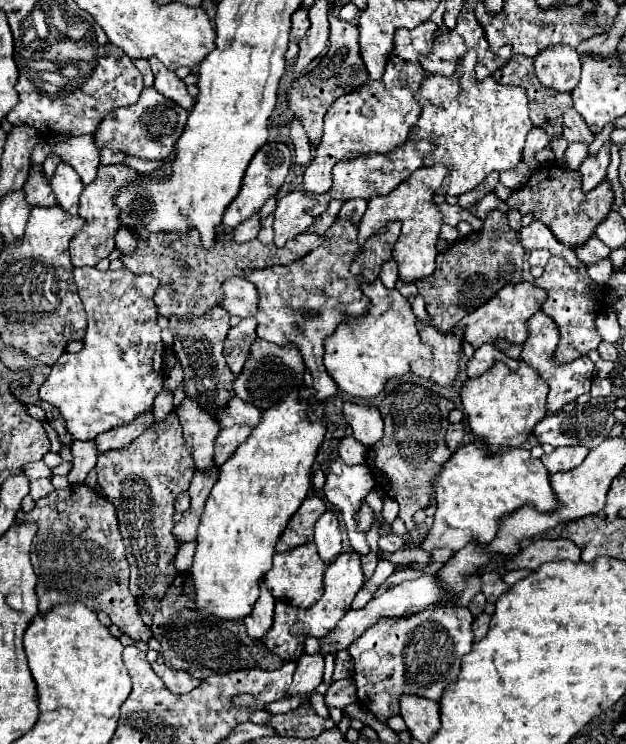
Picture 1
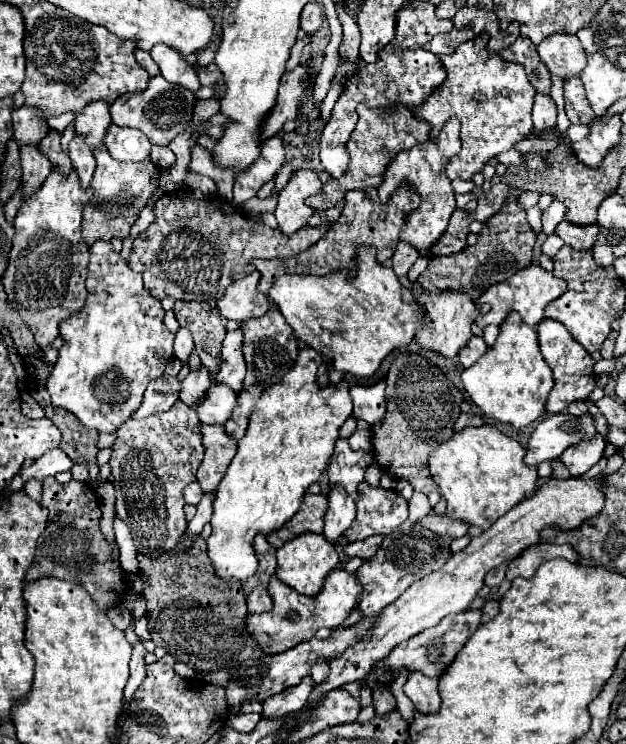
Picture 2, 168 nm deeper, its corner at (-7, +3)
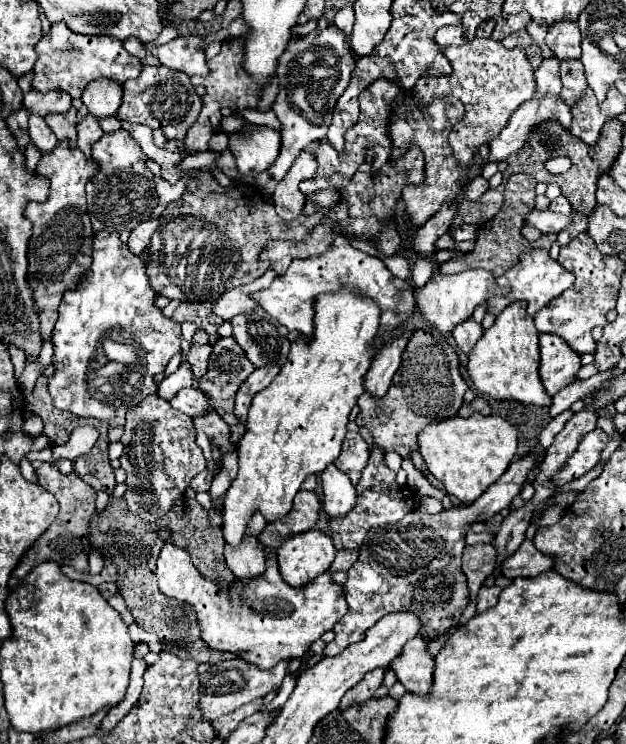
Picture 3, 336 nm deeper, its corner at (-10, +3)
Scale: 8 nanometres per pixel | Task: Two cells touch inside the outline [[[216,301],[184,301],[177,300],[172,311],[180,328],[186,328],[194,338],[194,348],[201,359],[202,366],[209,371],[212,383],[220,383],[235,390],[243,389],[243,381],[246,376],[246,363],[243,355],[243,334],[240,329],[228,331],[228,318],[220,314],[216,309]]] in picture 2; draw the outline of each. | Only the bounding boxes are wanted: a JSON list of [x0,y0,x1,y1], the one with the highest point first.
[[172,300,227,383],[218,329,246,392]]

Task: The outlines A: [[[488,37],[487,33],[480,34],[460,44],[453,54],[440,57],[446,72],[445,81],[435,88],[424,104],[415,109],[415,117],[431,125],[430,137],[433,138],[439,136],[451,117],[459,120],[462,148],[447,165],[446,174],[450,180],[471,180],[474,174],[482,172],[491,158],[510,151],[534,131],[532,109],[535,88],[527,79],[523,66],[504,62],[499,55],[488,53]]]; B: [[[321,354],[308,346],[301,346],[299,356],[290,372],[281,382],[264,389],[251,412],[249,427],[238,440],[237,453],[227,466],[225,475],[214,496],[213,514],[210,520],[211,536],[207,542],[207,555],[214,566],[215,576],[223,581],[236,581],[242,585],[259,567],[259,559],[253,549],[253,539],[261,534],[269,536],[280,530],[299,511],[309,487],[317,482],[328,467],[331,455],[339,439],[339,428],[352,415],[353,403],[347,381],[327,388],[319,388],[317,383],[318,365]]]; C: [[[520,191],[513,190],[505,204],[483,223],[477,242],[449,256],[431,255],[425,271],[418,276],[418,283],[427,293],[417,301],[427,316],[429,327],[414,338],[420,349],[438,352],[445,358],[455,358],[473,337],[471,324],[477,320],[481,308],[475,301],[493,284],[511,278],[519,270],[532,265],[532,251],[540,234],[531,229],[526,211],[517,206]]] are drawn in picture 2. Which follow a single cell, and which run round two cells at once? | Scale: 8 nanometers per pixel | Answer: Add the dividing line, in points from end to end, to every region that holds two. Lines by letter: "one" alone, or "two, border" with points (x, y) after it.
A: one
B: one
C: two, border (427, 293), (457, 290), (465, 293), (474, 302)

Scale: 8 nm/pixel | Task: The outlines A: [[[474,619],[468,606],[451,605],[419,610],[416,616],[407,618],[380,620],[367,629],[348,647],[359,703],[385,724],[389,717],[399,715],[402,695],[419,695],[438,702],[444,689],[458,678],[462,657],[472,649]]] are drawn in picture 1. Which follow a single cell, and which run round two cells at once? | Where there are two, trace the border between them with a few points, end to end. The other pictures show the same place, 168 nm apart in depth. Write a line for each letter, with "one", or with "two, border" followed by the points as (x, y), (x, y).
A: one

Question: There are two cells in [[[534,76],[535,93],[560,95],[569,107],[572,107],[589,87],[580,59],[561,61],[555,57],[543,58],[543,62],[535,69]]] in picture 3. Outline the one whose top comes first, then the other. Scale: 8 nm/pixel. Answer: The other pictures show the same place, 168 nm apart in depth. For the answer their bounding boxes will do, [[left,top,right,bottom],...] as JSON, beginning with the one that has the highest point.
[[535,58,562,95],[560,59,589,107]]

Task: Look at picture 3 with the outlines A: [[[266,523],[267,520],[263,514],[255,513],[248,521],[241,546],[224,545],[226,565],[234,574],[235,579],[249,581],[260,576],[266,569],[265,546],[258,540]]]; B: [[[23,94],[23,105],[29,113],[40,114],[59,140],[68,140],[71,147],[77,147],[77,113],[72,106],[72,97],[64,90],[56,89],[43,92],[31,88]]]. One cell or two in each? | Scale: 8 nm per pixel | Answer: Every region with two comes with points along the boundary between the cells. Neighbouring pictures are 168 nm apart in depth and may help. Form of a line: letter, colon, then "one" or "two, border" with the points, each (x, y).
A: one
B: two, border (71, 105), (64, 112), (50, 112), (45, 117)

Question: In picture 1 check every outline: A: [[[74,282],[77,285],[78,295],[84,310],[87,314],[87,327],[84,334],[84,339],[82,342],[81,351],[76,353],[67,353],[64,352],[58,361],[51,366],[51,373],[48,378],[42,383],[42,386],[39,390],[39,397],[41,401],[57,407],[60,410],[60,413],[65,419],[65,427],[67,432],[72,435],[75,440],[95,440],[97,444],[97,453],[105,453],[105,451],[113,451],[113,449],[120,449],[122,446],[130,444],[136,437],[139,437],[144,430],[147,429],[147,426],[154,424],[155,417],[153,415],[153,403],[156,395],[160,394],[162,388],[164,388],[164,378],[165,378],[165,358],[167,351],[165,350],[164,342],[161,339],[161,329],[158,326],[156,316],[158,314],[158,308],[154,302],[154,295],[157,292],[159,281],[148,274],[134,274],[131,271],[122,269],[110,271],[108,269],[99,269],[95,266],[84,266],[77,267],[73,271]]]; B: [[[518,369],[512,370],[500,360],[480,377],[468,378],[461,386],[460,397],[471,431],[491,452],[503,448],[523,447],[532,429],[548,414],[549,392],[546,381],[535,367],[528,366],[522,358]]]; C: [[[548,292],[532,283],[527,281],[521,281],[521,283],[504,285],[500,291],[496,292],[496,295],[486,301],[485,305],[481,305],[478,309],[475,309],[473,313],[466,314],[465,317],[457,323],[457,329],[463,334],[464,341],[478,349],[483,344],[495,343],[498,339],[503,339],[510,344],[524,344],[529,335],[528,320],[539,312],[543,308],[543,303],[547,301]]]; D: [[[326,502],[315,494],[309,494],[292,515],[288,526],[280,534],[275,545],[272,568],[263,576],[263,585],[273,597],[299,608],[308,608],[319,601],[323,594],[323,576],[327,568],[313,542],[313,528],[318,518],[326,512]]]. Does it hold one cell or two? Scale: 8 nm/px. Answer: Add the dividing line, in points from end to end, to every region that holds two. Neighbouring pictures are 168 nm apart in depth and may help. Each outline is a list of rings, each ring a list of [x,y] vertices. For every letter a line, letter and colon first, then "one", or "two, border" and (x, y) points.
A: two, border (151, 409), (141, 412), (127, 423), (117, 424), (109, 428), (94, 439)
B: one
C: one
D: two, border (312, 542), (306, 541), (292, 548), (275, 552)

